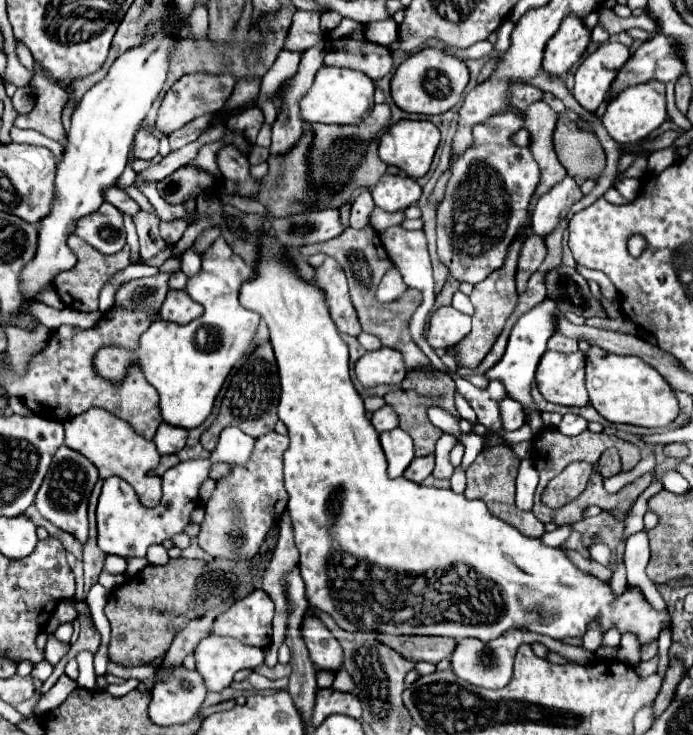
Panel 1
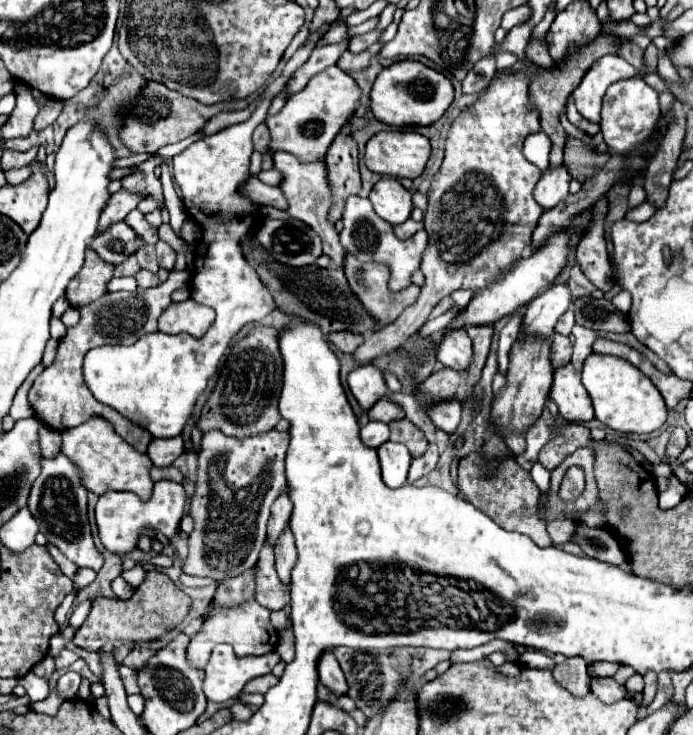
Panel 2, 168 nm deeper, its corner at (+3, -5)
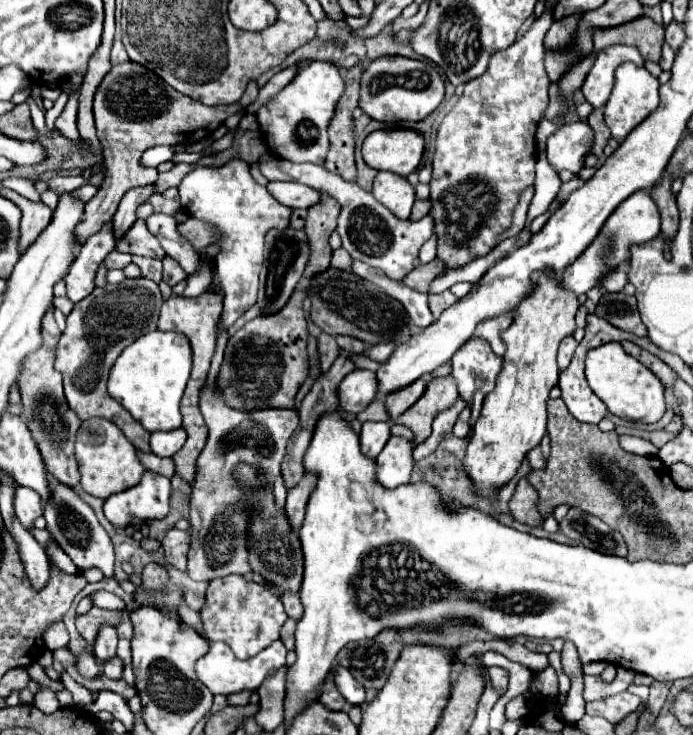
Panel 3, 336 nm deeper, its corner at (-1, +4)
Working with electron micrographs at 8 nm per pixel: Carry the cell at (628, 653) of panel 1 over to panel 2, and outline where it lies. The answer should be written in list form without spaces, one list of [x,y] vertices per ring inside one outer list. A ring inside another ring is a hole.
[[[596,663],[588,665],[588,675],[590,677],[612,677],[620,665],[618,663]]]

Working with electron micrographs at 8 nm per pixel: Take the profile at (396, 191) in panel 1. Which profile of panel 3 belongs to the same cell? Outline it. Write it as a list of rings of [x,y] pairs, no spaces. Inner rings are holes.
[[[378,172],[372,194],[394,216],[402,220],[410,216],[410,210],[414,204],[414,188],[404,176],[398,176],[394,172]]]

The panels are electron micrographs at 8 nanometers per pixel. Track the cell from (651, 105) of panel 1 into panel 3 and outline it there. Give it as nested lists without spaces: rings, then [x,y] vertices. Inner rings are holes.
[[[622,64],[616,68],[616,82],[612,94],[604,106],[604,120],[616,140],[624,140],[632,128],[636,128],[650,112],[658,108],[658,78],[654,78],[646,68],[638,68],[634,64]]]

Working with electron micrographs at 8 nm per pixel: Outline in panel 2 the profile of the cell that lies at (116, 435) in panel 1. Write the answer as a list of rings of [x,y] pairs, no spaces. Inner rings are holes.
[[[94,417],[86,421],[86,425],[62,431],[62,441],[62,453],[80,469],[80,481],[88,491],[96,493],[98,497],[108,491],[132,491],[142,501],[148,501],[152,495],[152,461],[146,455],[136,453],[124,439],[120,439],[112,425],[102,417]]]

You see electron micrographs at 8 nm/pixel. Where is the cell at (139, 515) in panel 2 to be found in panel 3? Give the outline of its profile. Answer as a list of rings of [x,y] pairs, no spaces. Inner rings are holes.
[[[144,472],[140,484],[112,494],[104,500],[104,514],[114,528],[126,528],[136,516],[168,516],[172,486],[170,480]]]

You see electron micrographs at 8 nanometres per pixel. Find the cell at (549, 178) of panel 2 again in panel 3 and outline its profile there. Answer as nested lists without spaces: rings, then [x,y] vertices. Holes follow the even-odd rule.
[[[576,122],[568,126],[564,124],[548,138],[546,156],[550,166],[556,172],[570,170],[578,174],[580,168],[584,166],[584,158],[592,150],[592,140],[594,132],[586,122]]]

